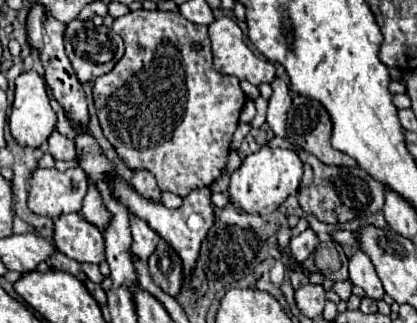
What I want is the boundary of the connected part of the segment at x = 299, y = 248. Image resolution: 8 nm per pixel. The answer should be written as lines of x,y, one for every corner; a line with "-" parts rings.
305,229
301,235
293,237
291,243
289,243
289,249
291,249
293,259
295,259
297,263
305,261
305,259
313,253
313,249
317,247
317,243
319,243
319,241
317,241
317,235
315,235
311,229

